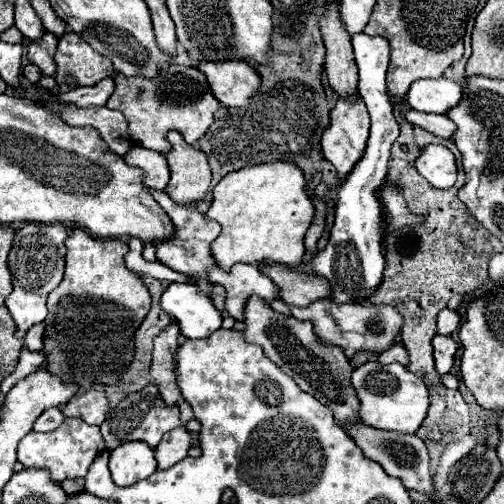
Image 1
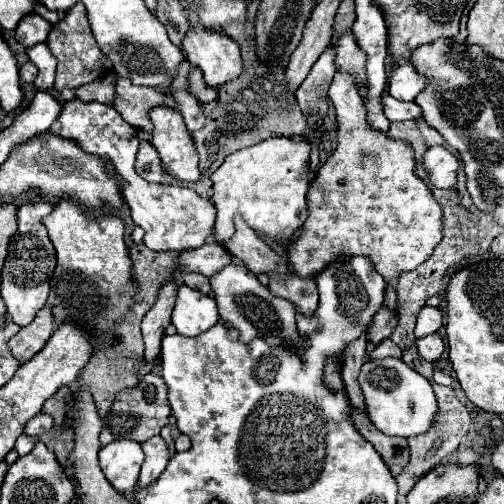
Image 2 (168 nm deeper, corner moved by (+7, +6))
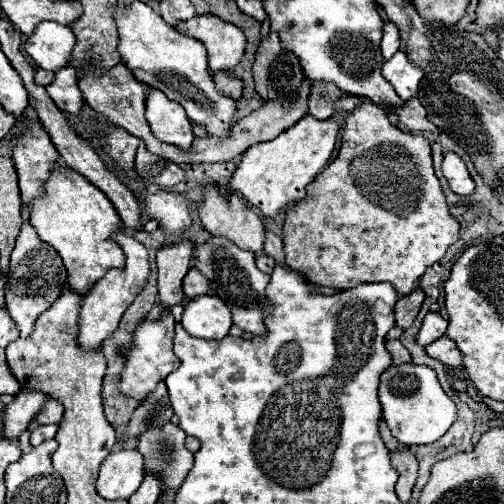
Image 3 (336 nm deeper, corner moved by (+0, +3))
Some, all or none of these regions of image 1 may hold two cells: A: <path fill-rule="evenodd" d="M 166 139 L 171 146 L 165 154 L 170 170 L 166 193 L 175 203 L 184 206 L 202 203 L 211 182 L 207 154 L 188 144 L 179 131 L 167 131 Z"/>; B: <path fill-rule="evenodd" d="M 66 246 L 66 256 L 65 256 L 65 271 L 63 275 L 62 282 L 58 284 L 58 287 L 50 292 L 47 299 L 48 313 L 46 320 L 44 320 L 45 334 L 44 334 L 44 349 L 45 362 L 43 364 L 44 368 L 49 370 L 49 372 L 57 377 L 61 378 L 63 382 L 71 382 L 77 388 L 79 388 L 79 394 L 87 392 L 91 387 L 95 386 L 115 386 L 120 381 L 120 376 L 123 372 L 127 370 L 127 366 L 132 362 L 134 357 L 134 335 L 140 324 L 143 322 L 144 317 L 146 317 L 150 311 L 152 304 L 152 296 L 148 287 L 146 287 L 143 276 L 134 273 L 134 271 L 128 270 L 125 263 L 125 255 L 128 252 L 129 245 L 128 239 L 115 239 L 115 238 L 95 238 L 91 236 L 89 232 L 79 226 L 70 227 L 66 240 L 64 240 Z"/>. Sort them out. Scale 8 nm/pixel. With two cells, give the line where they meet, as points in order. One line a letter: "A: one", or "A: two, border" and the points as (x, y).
A: one
B: one

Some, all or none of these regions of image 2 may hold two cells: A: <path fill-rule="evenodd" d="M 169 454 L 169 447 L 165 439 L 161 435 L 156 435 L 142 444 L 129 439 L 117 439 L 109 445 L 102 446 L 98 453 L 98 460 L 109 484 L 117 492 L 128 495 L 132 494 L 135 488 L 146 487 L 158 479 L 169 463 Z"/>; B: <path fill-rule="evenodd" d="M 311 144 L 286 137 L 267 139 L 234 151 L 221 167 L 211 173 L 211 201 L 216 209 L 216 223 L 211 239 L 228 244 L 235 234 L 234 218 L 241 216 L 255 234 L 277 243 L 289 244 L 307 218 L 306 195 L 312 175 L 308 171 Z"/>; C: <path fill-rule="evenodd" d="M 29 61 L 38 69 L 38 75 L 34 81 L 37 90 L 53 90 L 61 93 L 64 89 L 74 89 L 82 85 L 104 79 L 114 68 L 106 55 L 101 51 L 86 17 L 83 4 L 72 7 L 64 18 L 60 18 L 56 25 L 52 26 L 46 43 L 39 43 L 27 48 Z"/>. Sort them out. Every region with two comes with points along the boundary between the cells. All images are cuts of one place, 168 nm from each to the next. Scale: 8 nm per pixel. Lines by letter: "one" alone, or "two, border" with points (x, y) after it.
A: two, border (142, 444), (143, 460), (136, 480), (136, 487)
B: one
C: two, border (46, 43), (56, 63), (52, 89)

